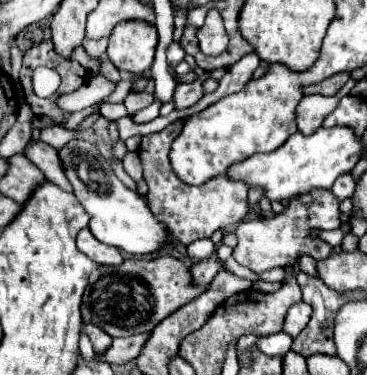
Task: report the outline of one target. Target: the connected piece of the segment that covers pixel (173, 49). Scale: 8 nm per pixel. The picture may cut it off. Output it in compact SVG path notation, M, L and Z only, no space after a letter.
M171 42L169 48L167 48L167 62L169 62L169 66L175 68L183 60L183 56L185 56L185 50L181 48L181 44L179 42Z

